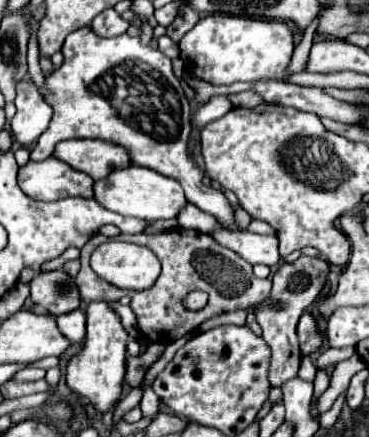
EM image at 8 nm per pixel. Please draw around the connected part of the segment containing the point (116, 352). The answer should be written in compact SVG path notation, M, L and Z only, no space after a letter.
M90 303L86 305L86 339L82 349L66 363L66 385L86 397L96 411L108 413L122 395L124 373L126 373L126 343L128 333L120 323L120 317L110 309L108 303Z

